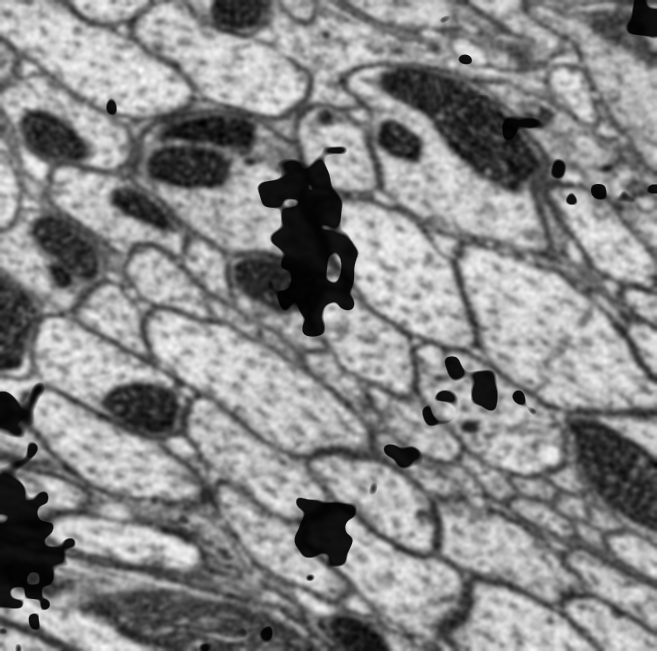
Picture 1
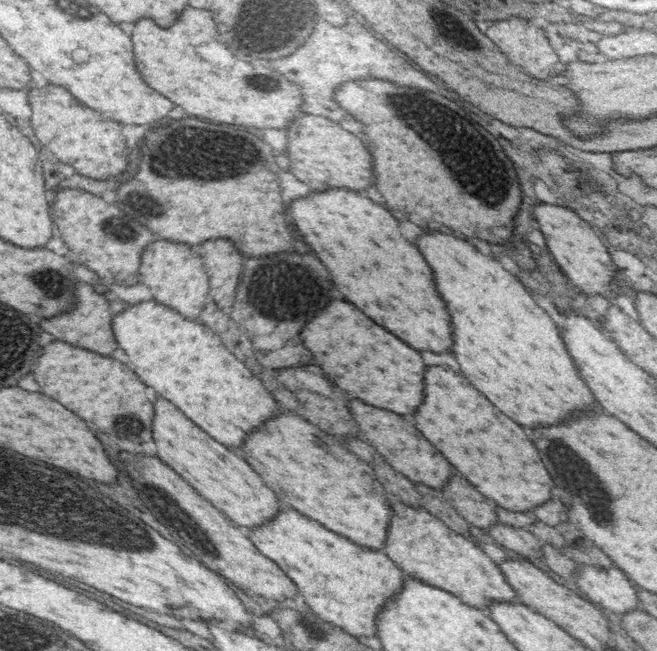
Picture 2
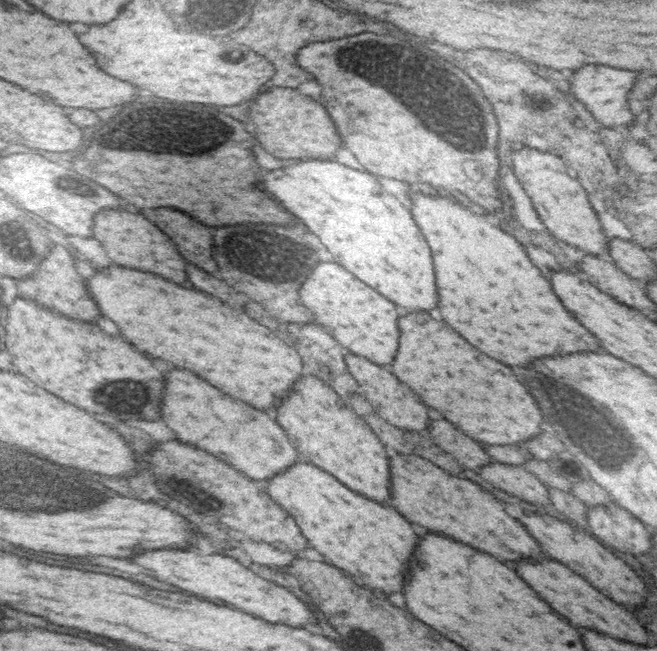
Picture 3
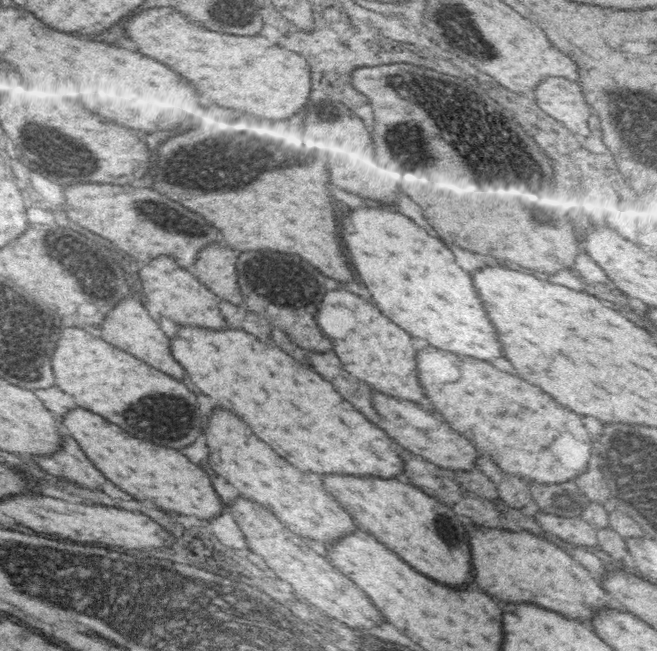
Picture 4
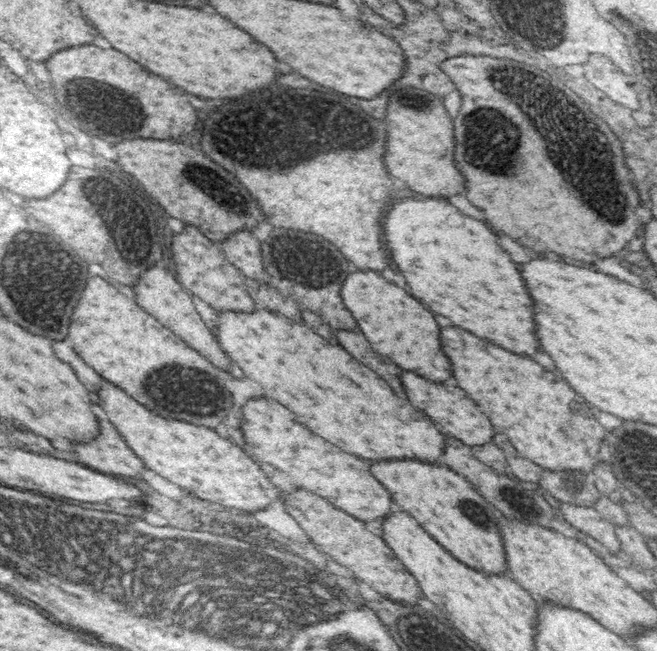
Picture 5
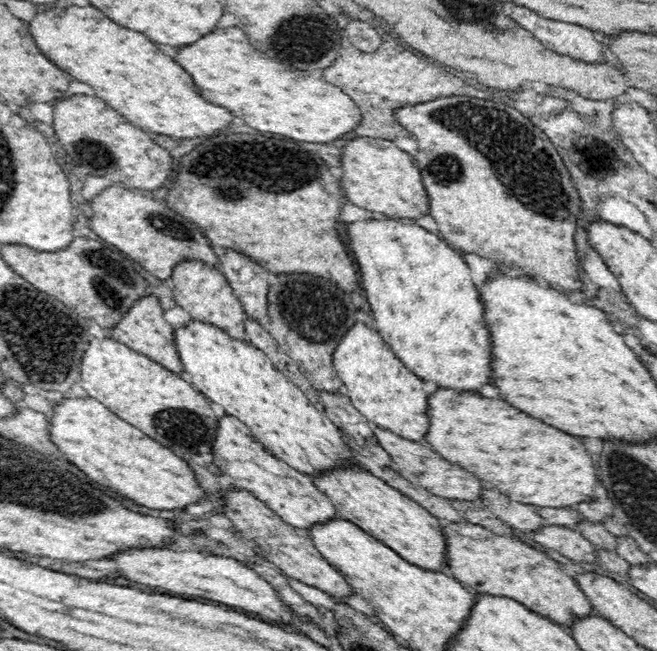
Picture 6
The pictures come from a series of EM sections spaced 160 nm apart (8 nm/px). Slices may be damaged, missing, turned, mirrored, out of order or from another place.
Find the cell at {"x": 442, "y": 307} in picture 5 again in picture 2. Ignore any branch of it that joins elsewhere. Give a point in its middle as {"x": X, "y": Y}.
{"x": 387, "y": 276}

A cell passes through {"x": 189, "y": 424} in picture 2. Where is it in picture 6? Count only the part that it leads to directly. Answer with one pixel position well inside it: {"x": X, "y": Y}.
{"x": 295, "y": 498}

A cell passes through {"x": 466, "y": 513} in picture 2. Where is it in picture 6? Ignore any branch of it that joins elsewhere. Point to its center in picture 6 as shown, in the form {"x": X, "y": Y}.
{"x": 525, "y": 519}

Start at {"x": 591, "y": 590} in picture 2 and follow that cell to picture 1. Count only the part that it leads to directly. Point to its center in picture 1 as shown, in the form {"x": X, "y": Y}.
{"x": 641, "y": 555}

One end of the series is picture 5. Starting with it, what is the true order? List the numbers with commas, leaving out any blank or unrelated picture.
5, 4, 1, 6, 3, 2

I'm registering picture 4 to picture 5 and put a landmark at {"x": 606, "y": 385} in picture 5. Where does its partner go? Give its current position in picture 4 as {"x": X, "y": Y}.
{"x": 611, "y": 410}

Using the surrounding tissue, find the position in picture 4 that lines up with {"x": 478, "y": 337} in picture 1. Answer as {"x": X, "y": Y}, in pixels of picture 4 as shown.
{"x": 477, "y": 333}

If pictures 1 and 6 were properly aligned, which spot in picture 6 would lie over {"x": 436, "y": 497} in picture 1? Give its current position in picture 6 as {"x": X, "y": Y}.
{"x": 471, "y": 539}

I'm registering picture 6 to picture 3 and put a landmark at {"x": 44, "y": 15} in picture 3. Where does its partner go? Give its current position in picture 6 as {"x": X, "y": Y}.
{"x": 120, "y": 21}

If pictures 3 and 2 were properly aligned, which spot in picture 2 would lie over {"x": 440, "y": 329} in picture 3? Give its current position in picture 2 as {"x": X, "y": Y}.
{"x": 478, "y": 400}

